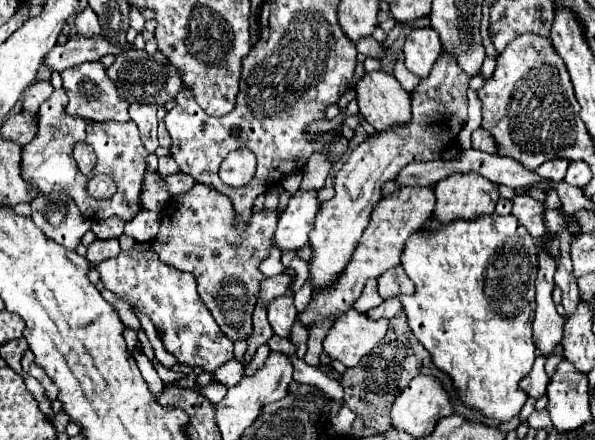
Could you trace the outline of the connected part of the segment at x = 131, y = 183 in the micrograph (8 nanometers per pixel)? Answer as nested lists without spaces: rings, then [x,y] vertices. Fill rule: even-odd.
[[[63,88],[55,90],[41,104],[37,112],[37,134],[23,148],[23,156],[21,156],[23,180],[39,188],[39,192],[43,194],[51,194],[51,192],[67,194],[69,198],[75,200],[81,214],[89,220],[107,220],[111,216],[121,216],[125,222],[133,220],[133,216],[139,212],[139,190],[141,190],[141,180],[145,174],[145,158],[149,156],[149,152],[145,150],[139,138],[139,130],[135,122],[85,120],[79,116],[67,114],[65,106],[67,106],[67,94]],[[79,142],[89,144],[97,154],[97,164],[93,168],[93,174],[107,174],[117,184],[117,192],[109,200],[93,200],[85,192],[89,176],[83,176],[77,170],[77,164],[73,158],[73,148]]]

